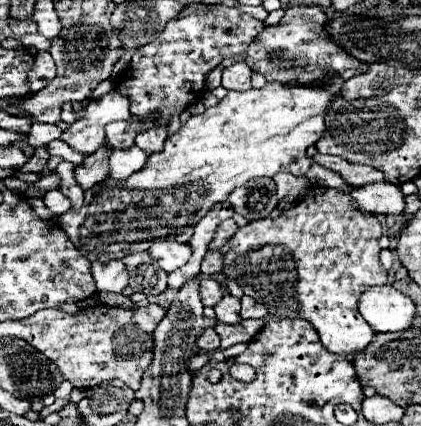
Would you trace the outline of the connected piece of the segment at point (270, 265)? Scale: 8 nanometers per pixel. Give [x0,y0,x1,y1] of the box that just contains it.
[221,187,387,357]

